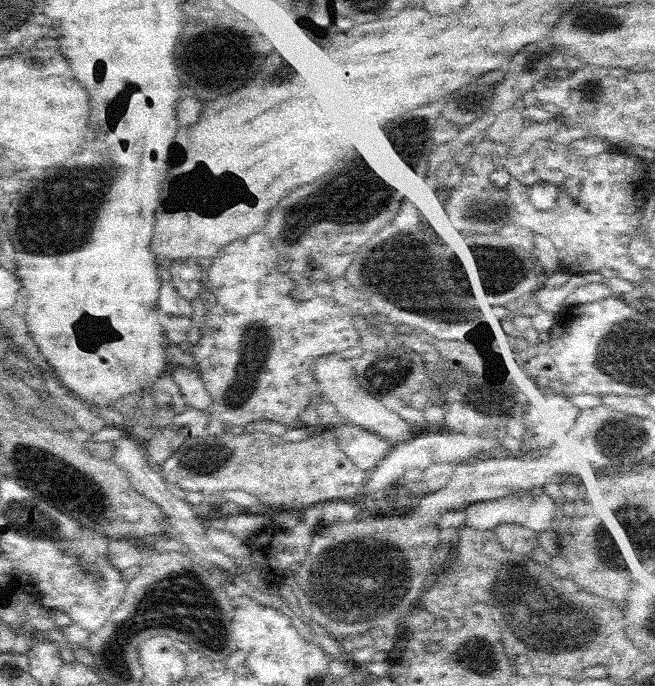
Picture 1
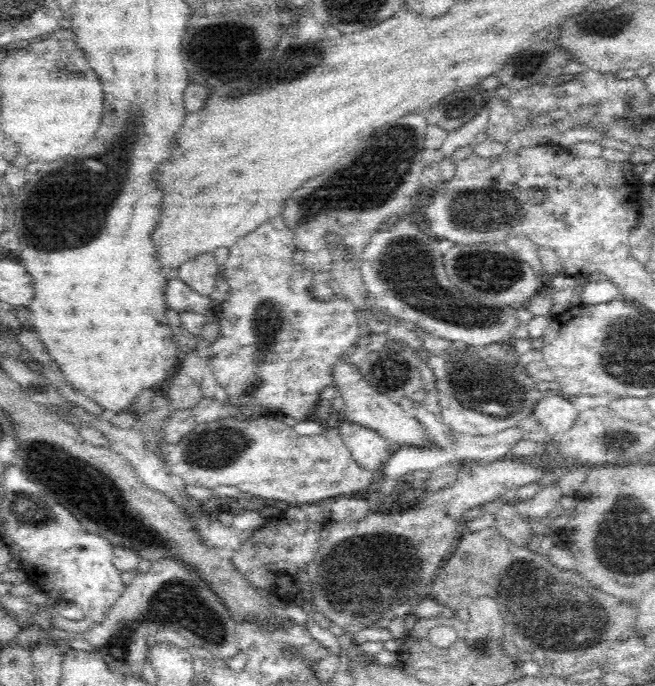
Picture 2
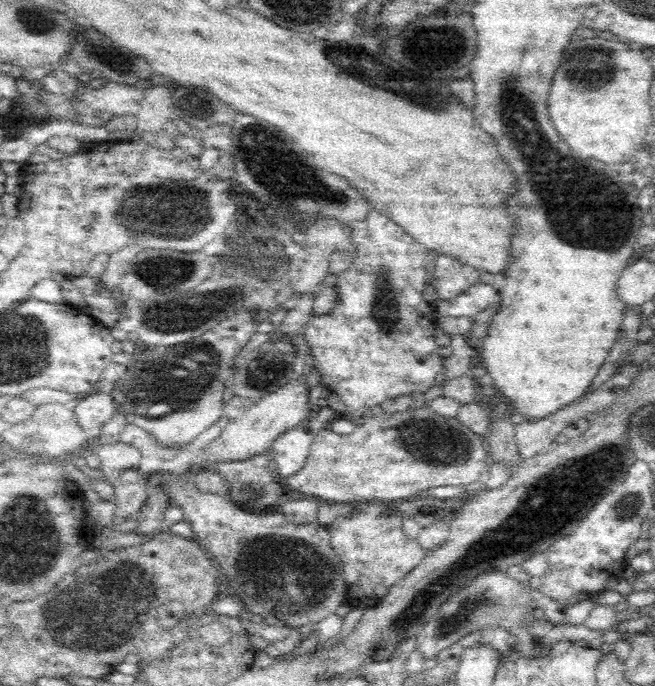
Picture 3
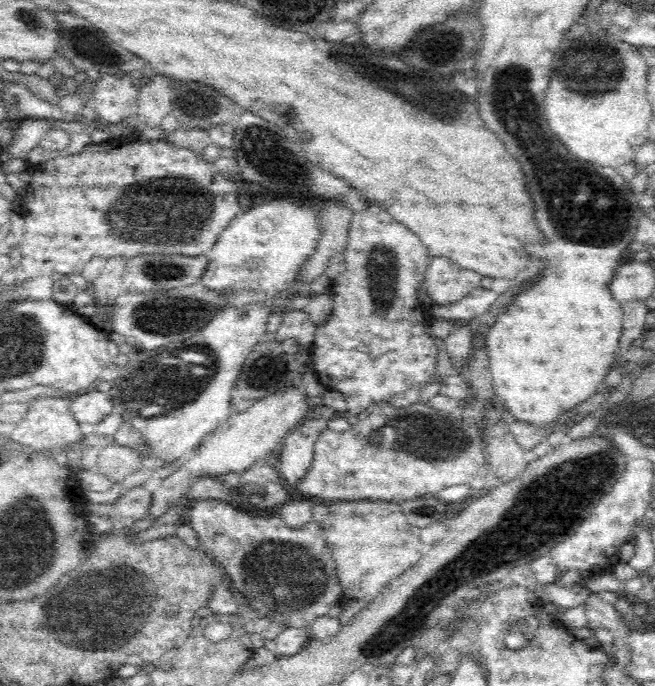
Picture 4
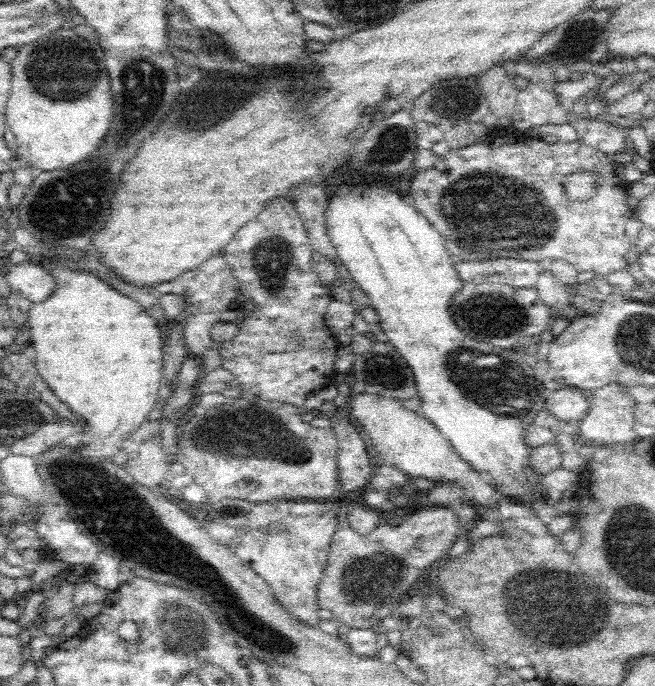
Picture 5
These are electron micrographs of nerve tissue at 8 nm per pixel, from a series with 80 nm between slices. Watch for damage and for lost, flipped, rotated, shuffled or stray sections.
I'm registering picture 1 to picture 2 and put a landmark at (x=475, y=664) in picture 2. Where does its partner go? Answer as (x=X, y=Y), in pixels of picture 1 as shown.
(x=465, y=671)

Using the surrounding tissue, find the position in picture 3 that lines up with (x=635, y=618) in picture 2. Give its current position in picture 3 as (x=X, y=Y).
(x=19, y=618)

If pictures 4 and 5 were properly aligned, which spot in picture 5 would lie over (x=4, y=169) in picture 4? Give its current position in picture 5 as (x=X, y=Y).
(x=650, y=169)

